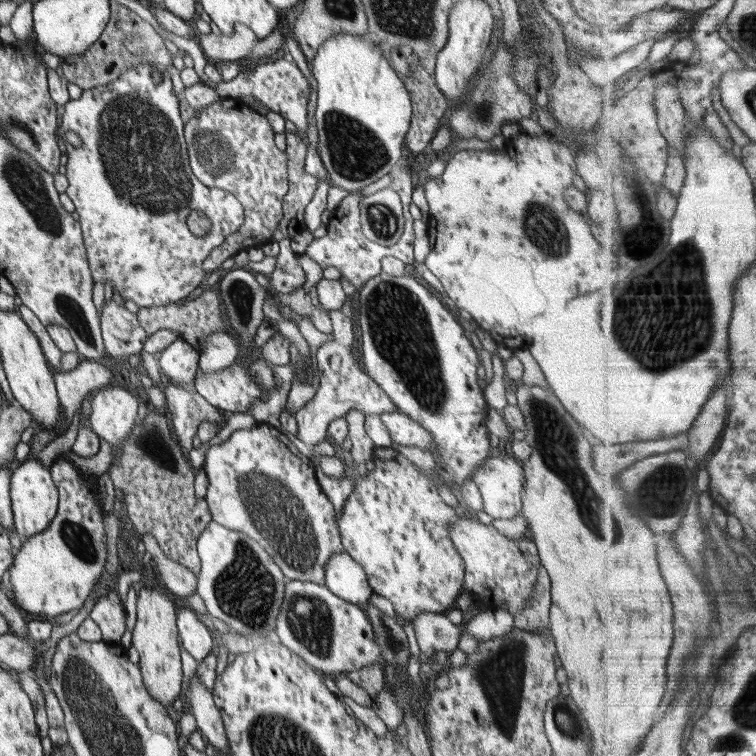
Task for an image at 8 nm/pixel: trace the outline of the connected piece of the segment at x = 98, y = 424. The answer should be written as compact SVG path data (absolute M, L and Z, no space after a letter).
M105 386L92 394L92 430L113 446L130 436L138 416L138 400L128 387Z

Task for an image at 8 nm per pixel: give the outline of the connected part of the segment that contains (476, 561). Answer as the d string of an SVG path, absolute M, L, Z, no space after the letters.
M470 515L449 524L449 537L465 562L466 591L476 599L491 602L492 608L504 607L512 615L524 609L526 599L533 596L541 564L537 546L530 537L510 541L492 525L475 521Z

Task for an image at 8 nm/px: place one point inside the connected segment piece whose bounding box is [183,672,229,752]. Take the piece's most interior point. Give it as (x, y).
(208, 717)

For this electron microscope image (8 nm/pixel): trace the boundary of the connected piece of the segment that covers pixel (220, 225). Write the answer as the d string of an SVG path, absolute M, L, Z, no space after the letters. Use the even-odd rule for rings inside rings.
M138 64L137 66L132 66L128 70L125 70L114 82L109 82L104 86L94 86L93 88L83 89L80 98L75 100L70 99L64 104L65 112L61 120L59 120L58 126L58 134L66 146L66 155L68 157L65 175L68 180L68 188L65 194L72 199L76 214L80 216L78 222L82 227L84 250L88 260L88 267L90 267L92 271L93 279L95 283L100 281L104 284L110 282L117 298L120 298L122 301L133 300L142 308L161 307L172 303L178 303L179 300L186 298L191 292L194 292L198 286L203 285L208 276L202 268L204 260L206 260L208 254L212 252L212 250L216 249L216 247L220 246L220 244L226 240L226 237L230 237L233 232L236 232L240 226L242 226L245 219L242 203L231 193L215 187L204 186L204 184L200 183L196 179L196 176L193 175L193 170L189 164L189 154L184 136L185 124L181 120L180 109L178 109L179 99L173 90L174 86L172 85L172 79L170 79L170 73L168 73L166 68ZM153 70L157 70L160 73L162 77L160 82L154 82L154 80L152 80L150 74L152 74ZM71 131L80 136L82 140L82 146L80 148L74 148L66 140L66 133ZM192 210L201 210L213 222L213 231L210 240L207 240L206 237L196 237L196 235L188 229L186 218L188 218Z

